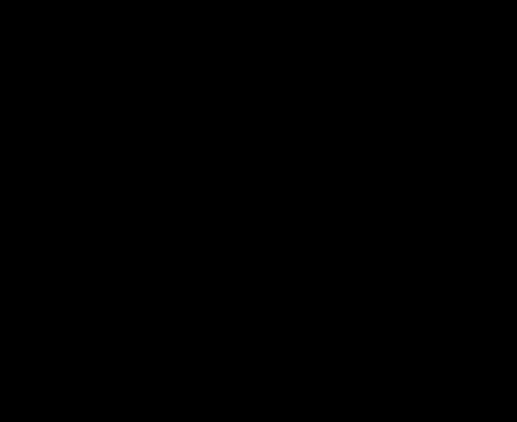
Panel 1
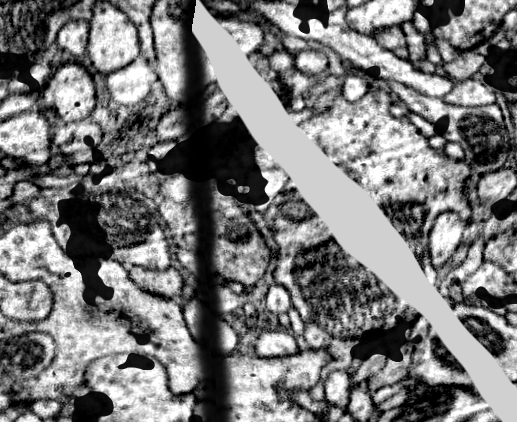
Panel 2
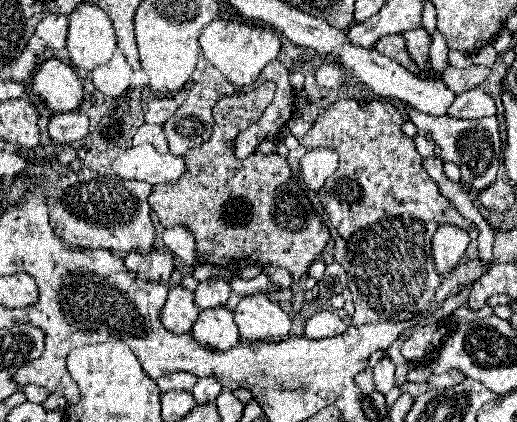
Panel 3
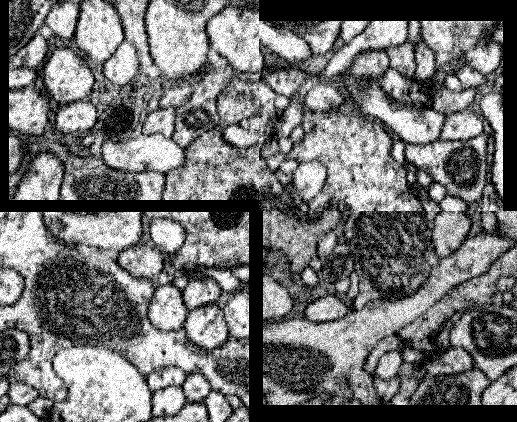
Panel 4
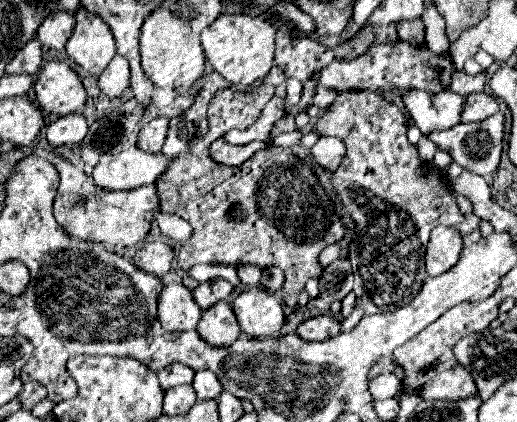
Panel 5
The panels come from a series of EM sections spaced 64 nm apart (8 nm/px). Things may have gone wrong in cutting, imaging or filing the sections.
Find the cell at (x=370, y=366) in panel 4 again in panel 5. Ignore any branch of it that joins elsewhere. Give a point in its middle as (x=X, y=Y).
(x=385, y=366)

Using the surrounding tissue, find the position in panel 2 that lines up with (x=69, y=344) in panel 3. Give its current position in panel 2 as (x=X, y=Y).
(x=79, y=355)

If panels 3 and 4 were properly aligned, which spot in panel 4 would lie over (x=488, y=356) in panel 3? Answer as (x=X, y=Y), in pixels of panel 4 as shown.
(x=492, y=338)

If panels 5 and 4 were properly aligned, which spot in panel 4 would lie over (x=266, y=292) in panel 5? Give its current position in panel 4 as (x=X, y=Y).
(x=270, y=274)

